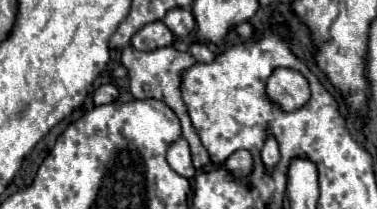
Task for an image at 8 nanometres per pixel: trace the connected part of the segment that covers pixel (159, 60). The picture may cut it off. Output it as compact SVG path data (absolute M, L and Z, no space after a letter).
M127 45L123 49L123 57L121 57L121 63L127 67L129 71L129 83L131 83L131 95L135 99L159 99L163 103L167 103L175 115L179 117L181 121L181 135L187 139L189 147L191 147L191 157L193 157L193 167L197 171L201 171L207 163L209 163L209 155L205 151L205 147L201 145L201 139L195 131L195 127L191 125L191 119L189 119L189 113L187 113L187 107L181 99L181 89L179 89L179 81L181 81L181 73L185 69L189 69L195 59L189 55L189 53L183 53L183 51L177 51L175 47L161 47L161 49L155 49L155 51L137 51L135 47Z

